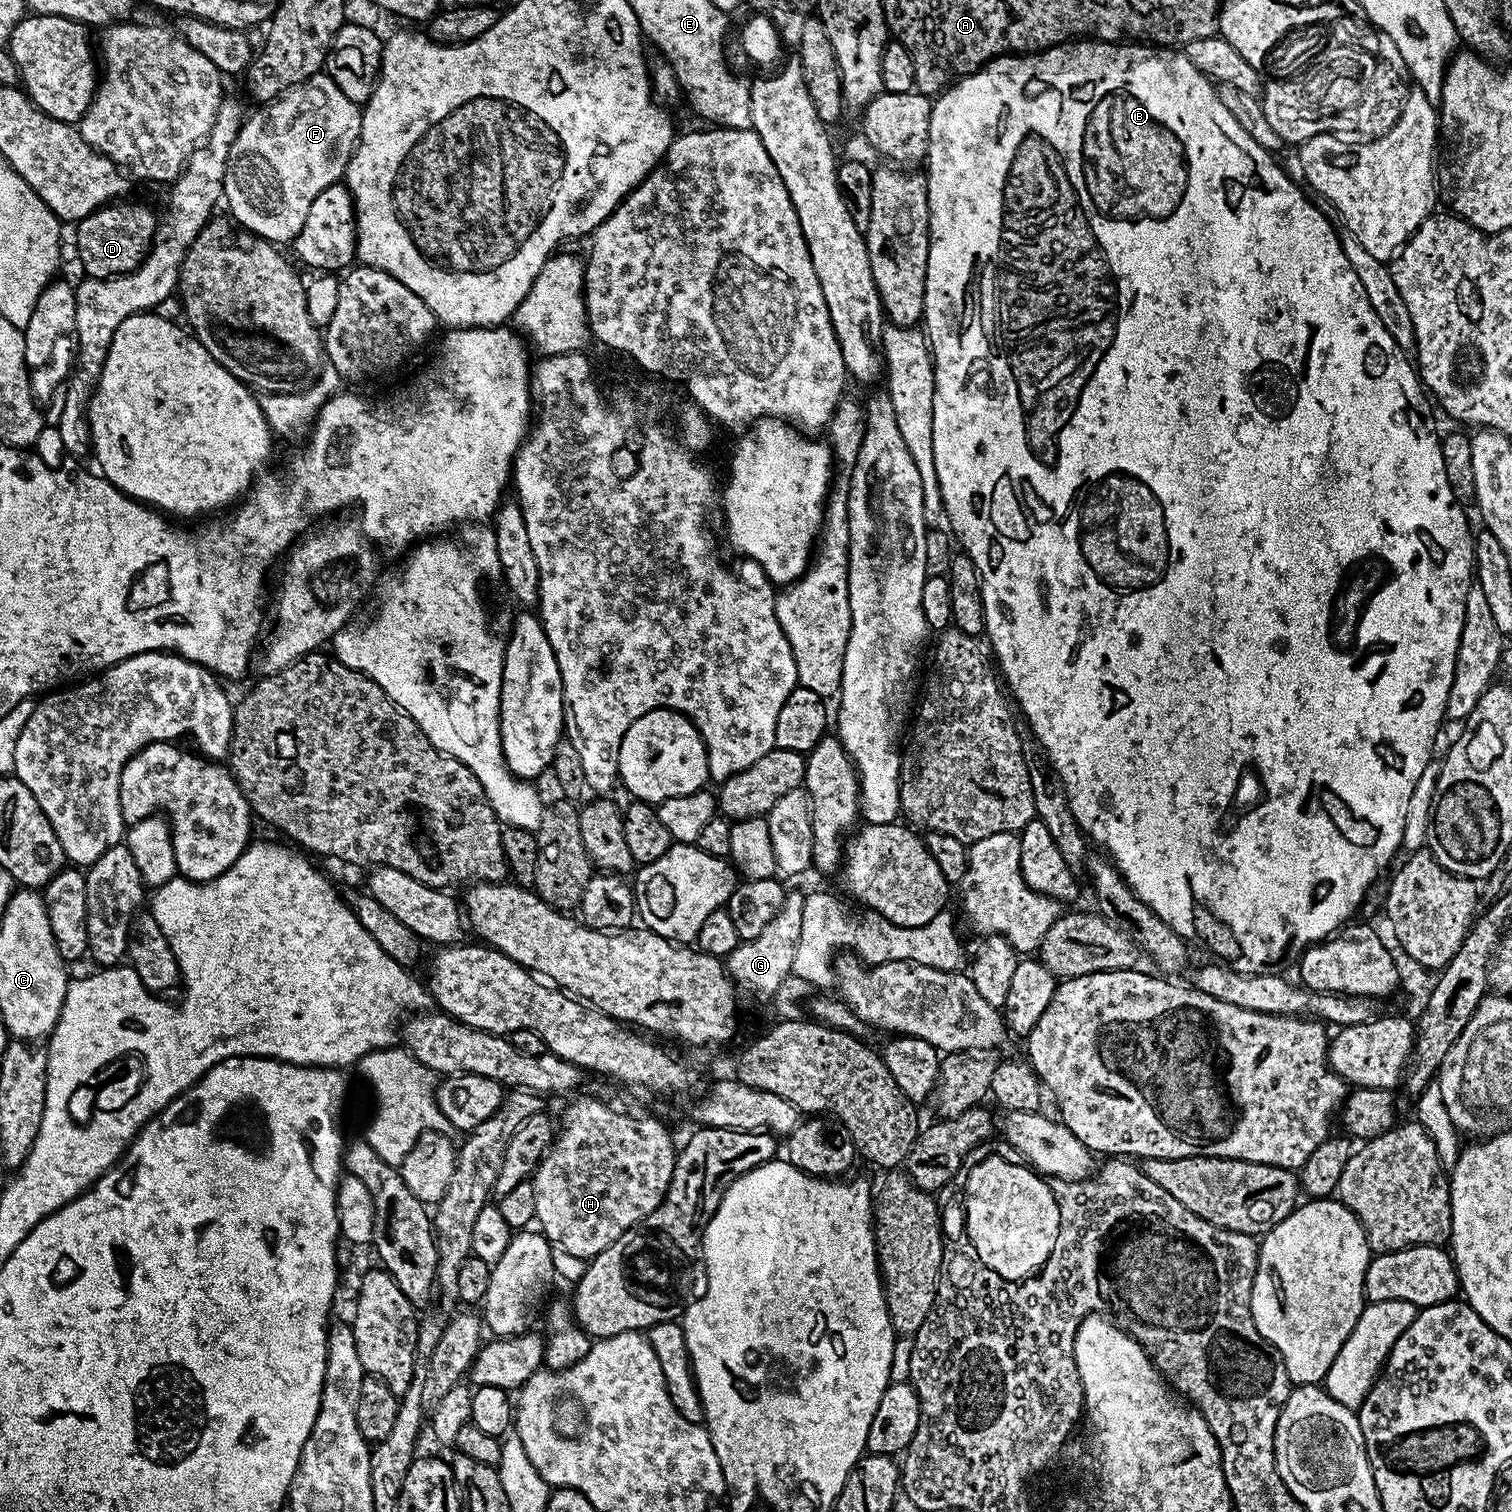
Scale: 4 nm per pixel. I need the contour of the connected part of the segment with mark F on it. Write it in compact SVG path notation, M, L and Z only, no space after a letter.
M317 74L311 76L309 80L302 84L296 85L290 91L279 96L277 100L269 100L261 103L256 113L249 115L247 119L241 123L240 132L234 138L234 142L230 146L230 154L226 158L226 178L224 179L224 200L228 208L232 211L231 219L237 225L241 224L245 228L245 233L251 234L253 237L267 240L277 246L284 246L284 243L295 241L298 230L302 230L302 222L306 222L306 214L310 214L310 202L314 202L314 198L318 198L318 194L322 194L322 190L326 190L326 186L341 183L345 179L348 171L348 163L352 157L352 151L356 149L360 143L360 113L361 105L350 102L350 98L346 98L346 94L342 94L342 90L338 90L338 86L326 74Z

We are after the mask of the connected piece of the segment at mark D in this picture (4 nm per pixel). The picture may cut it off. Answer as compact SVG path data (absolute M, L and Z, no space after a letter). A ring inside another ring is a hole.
M124 198L119 202L105 204L103 208L91 212L85 220L79 221L76 228L76 256L84 267L83 275L94 280L109 280L111 276L121 276L133 272L148 257L152 242L156 239L158 216L152 213L148 204L139 204L133 198Z

